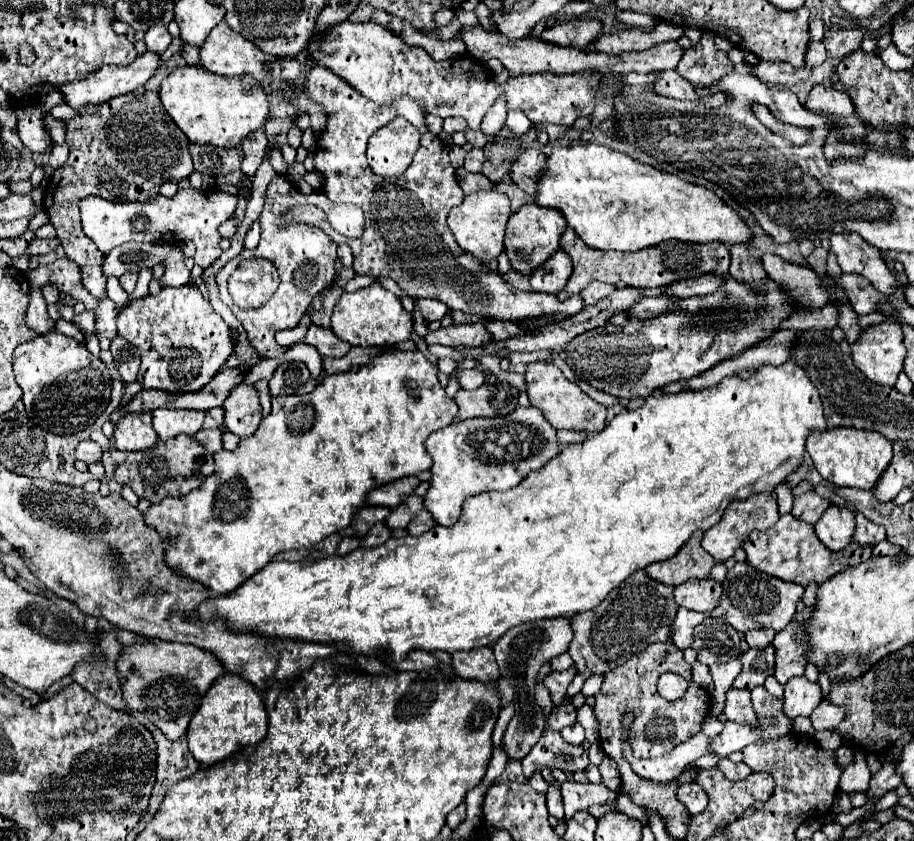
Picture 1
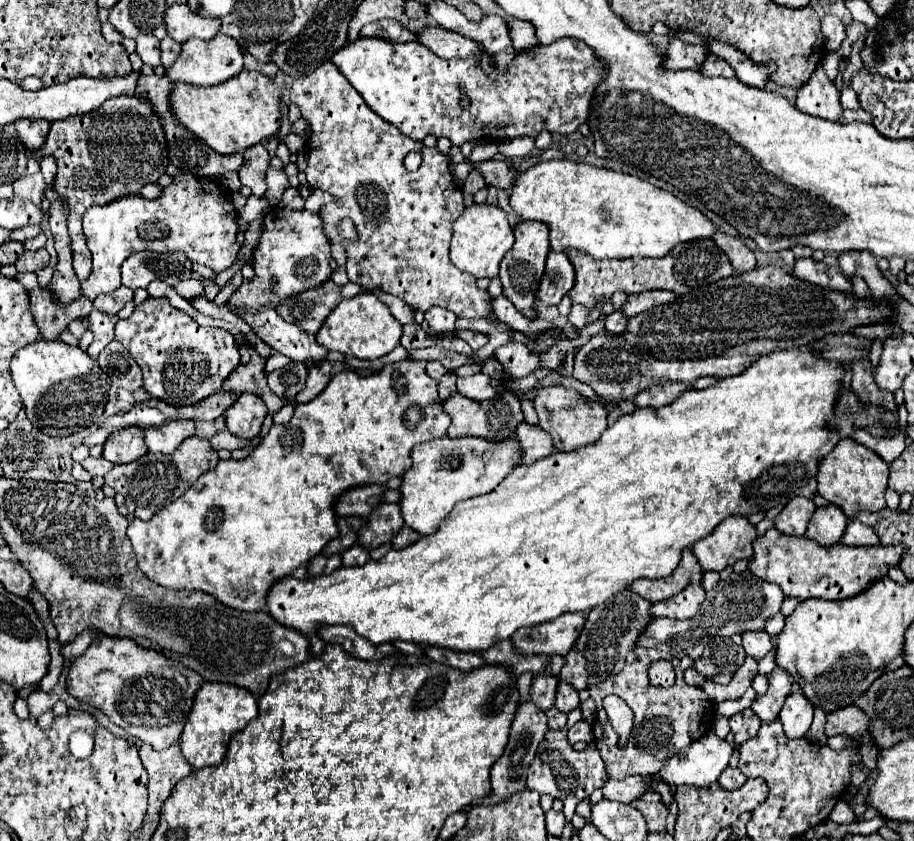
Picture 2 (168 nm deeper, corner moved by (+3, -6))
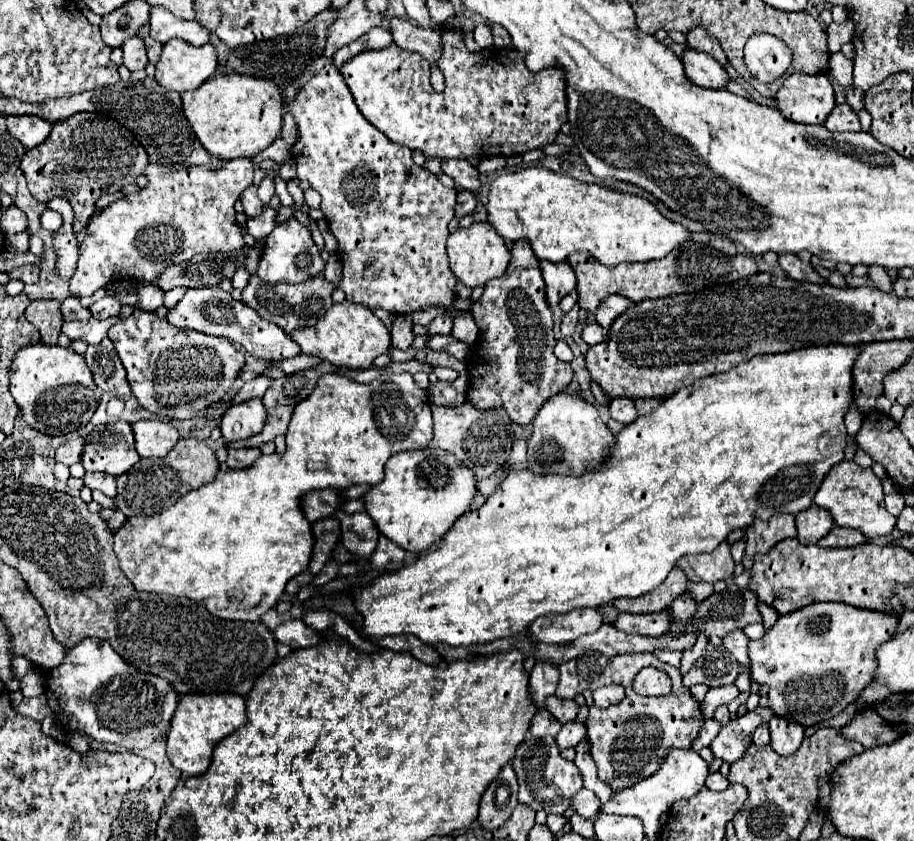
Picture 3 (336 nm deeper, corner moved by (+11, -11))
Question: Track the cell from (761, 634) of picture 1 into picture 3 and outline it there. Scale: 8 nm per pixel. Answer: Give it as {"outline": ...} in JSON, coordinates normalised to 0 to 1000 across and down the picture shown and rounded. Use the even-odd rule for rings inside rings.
{"outline":[[[801,750],[801,753],[796,753],[794,757],[790,757],[790,767],[801,776],[801,781],[810,788],[810,791],[814,791],[814,793],[818,793],[818,757],[812,753],[812,750]]]}

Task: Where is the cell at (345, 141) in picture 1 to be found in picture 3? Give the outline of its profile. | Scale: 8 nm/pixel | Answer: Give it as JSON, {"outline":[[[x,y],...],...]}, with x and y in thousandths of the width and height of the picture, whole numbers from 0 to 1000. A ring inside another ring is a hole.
{"outline":[[[365,75],[352,80],[333,99],[324,120],[315,125],[315,132],[322,137],[328,156],[328,163],[319,175],[326,213],[337,215],[352,234],[350,249],[372,291],[370,298],[376,322],[370,344],[379,348],[379,356],[405,367],[416,365],[431,375],[453,372],[473,363],[492,365],[499,356],[499,329],[490,317],[488,284],[501,227],[486,222],[477,208],[453,196],[446,175],[425,168],[418,156],[398,141]]]}

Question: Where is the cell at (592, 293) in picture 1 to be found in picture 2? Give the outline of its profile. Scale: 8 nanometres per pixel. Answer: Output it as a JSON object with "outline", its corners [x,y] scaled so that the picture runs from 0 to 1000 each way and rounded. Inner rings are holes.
{"outline":[[[628,361],[621,380],[624,380],[624,385],[626,385],[628,390],[639,390],[639,388],[643,385],[643,376],[646,376],[646,369],[641,369],[641,364]]]}

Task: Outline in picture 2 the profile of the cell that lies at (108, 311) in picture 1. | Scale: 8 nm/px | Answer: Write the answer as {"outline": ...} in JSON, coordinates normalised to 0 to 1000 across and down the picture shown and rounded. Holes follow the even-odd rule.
{"outline":[[[37,342],[33,347],[33,369],[37,373],[37,380],[44,390],[44,397],[48,404],[61,404],[72,388],[88,376],[96,376],[101,371],[103,361],[96,354],[85,354],[77,364],[68,366],[57,359],[57,350],[53,350],[50,342]]]}

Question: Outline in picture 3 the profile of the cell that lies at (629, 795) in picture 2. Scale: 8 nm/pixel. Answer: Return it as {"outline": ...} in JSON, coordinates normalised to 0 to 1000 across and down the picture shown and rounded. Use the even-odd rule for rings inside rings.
{"outline":[[[637,938],[637,941],[632,941],[632,943],[626,948],[624,960],[626,960],[635,971],[650,974],[652,967],[654,967],[654,962],[656,962],[656,950],[650,945],[650,941]]]}

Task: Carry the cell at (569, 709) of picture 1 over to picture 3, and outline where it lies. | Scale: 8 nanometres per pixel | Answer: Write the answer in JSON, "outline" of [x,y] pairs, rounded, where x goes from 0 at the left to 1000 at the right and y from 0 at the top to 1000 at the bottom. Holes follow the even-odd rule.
{"outline":[[[591,841],[589,843],[589,848],[586,848],[586,853],[584,853],[584,857],[582,857],[582,864],[580,864],[580,872],[584,874],[584,876],[595,876],[595,874],[608,874],[611,869],[613,869],[613,860],[608,860],[608,855],[595,843],[595,841]]]}

